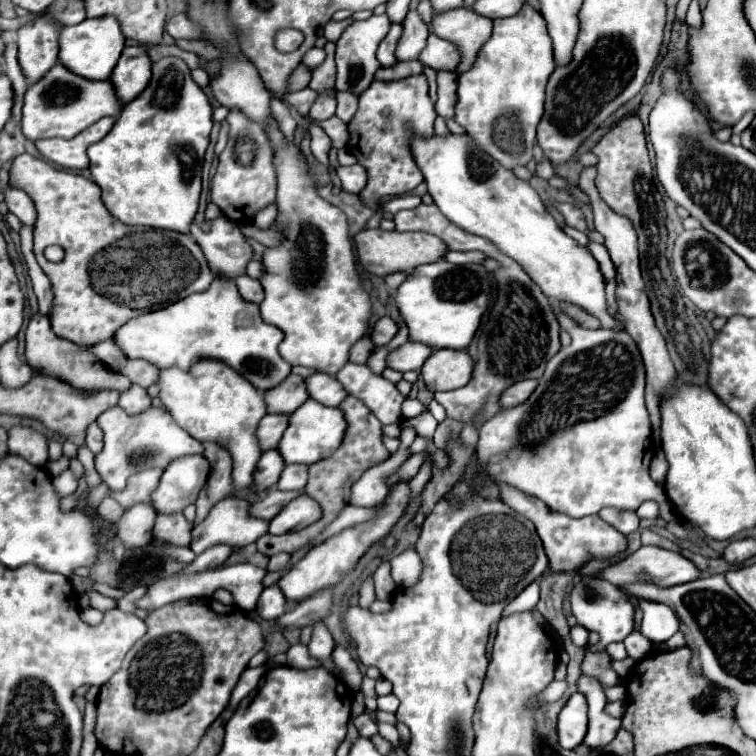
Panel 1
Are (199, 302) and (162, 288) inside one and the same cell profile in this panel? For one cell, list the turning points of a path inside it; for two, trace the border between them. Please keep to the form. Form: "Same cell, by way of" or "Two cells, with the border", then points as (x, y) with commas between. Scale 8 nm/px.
Two cells, with the border (122, 325), (138, 315), (143, 315), (145, 312), (150, 313), (150, 311), (163, 309), (173, 302), (185, 299), (188, 295), (206, 291), (215, 278)

